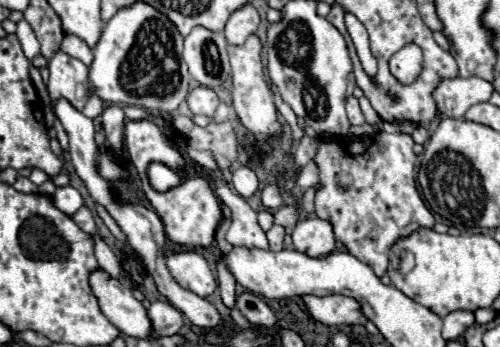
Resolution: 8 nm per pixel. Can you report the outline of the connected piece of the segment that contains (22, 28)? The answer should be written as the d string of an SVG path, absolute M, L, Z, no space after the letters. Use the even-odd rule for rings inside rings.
M21 20L17 23L16 37L20 42L24 55L32 61L40 53L40 43L28 22Z

